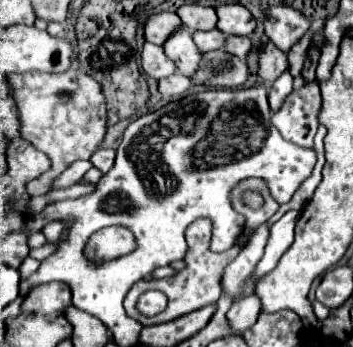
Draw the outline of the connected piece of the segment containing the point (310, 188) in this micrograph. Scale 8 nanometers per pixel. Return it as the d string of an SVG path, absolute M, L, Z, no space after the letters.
M320 126L318 134L314 138L314 150L316 150L317 162L311 176L302 183L290 202L280 205L276 214L267 221L268 226L271 227L289 210L302 210L304 205L312 198L315 189L322 180L322 169L325 164L324 136L326 136L326 128Z

